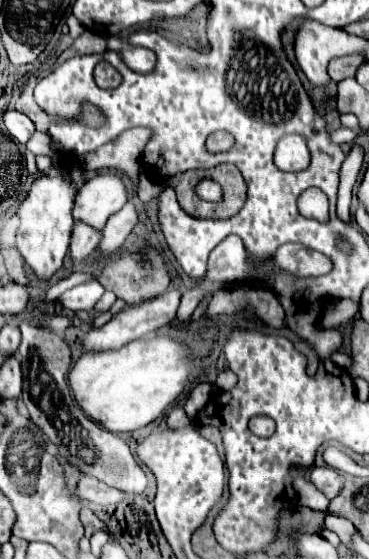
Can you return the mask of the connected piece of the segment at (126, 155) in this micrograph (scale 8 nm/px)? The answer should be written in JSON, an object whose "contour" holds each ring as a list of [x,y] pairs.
{"contour":[[[130,128],[120,138],[102,146],[100,150],[90,152],[90,170],[102,168],[118,168],[126,172],[136,184],[136,166],[142,160],[144,146],[152,138],[152,130],[148,128]]]}

